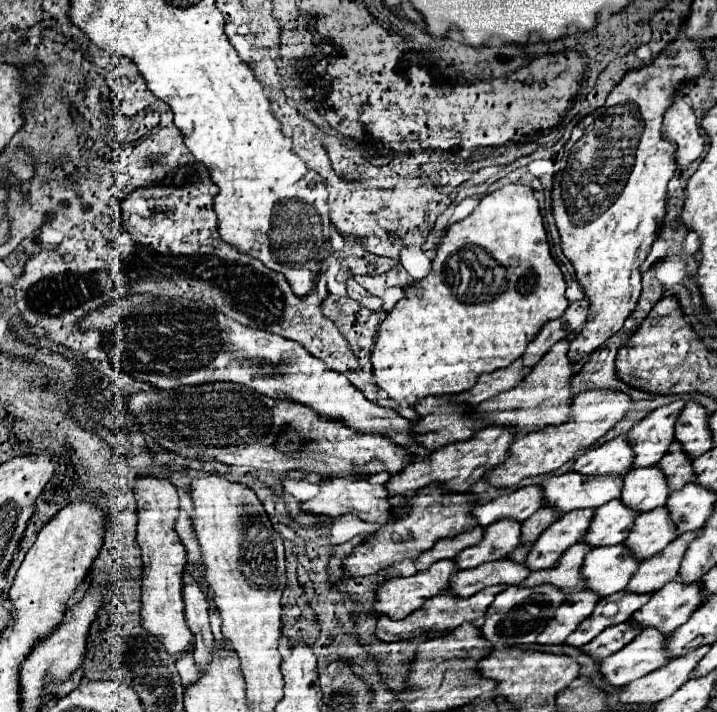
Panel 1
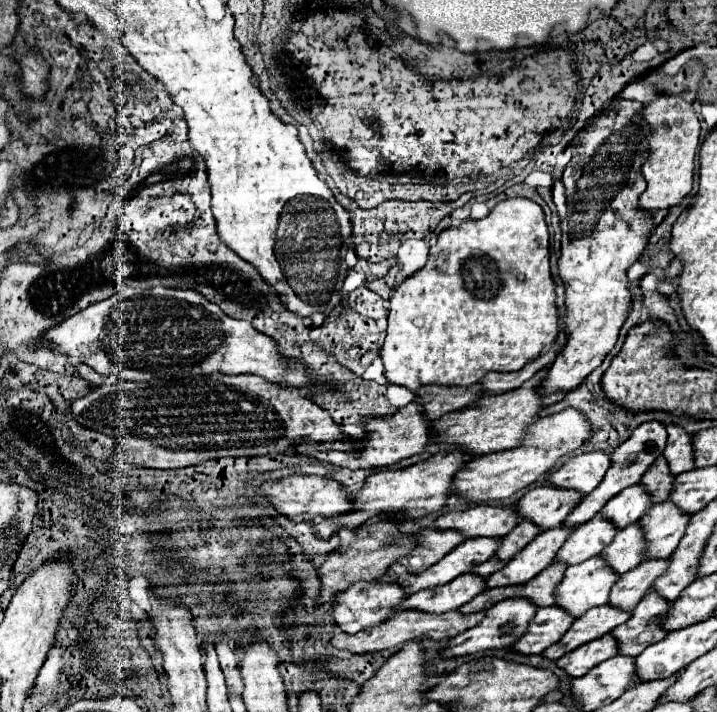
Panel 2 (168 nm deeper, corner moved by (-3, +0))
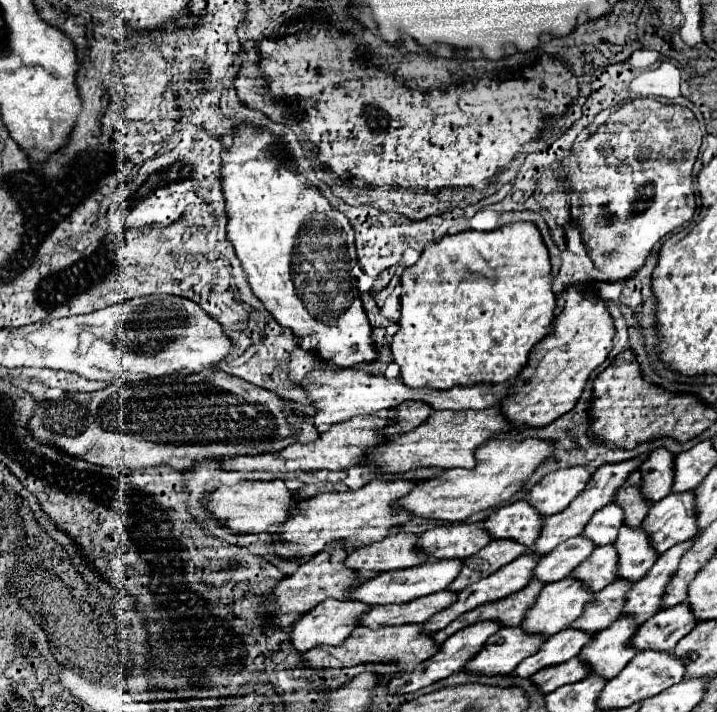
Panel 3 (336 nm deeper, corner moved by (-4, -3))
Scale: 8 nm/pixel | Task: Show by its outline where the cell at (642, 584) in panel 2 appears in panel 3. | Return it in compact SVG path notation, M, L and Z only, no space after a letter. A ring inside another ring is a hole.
M618 579L606 589L598 591L598 601L594 601L594 605L590 605L590 609L586 609L586 613L582 613L578 621L574 621L574 629L598 633L610 627L618 617L622 617L626 593L632 589L632 585L634 581Z

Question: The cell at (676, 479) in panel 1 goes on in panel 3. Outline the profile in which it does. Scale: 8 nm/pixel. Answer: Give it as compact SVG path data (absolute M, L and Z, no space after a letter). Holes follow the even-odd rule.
M634 471L630 475L630 479L626 481L626 485L620 489L620 493L616 493L616 501L620 505L624 505L626 509L626 525L642 525L642 521L646 519L652 501L644 497L642 493L642 471Z

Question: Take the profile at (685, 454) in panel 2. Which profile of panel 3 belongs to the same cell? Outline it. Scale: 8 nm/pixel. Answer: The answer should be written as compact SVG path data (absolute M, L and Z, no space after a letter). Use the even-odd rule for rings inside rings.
M666 447L654 449L642 463L640 471L644 477L642 487L646 489L646 495L650 495L652 501L660 501L674 485L674 455Z

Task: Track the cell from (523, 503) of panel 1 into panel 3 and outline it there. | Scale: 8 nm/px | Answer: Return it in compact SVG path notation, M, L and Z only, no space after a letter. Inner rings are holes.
M482 521L478 523L458 523L458 525L436 525L420 535L420 549L442 557L466 559L478 553L492 541L490 533L484 529Z

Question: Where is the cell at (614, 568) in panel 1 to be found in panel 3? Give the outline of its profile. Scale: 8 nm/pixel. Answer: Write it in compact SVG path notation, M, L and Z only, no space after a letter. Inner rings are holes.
M566 577L562 581L554 581L554 583L548 583L540 595L538 595L538 601L534 603L534 607L530 609L530 613L526 615L526 619L522 621L522 627L530 633L542 633L542 635L554 635L566 627L570 627L586 609L586 605L590 601L594 601L594 591L580 579L574 579L574 577Z

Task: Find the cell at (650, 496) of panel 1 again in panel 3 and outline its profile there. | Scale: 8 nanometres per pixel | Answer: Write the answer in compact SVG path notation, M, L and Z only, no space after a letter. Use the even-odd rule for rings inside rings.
M612 501L594 513L594 517L588 521L584 529L584 535L590 537L596 545L608 545L616 539L622 523L624 523L624 509L622 505Z

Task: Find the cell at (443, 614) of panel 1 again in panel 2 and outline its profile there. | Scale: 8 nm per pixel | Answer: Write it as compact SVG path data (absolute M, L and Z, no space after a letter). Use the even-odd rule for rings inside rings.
M405 610L405 612L397 612L391 618L387 618L385 622L381 622L379 626L373 628L365 628L353 636L339 632L331 638L331 644L339 650L349 650L353 654L367 654L367 652L379 652L379 650L389 650L389 648L397 648L403 642L409 640L443 640L443 638L453 638L473 626L477 626L483 620L483 612L481 614L469 614L463 616L461 612L445 612L445 614L425 614L425 612L417 612L417 610Z

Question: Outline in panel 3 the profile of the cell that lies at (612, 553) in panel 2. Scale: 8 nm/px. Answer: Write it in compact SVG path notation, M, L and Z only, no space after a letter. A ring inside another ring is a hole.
M616 545L596 547L594 553L574 569L572 577L582 577L590 589L600 591L618 579L618 553Z

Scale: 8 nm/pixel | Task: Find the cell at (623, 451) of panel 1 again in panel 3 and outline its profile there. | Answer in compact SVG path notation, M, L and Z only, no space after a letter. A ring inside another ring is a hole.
M574 465L548 473L528 493L528 501L542 513L554 515L564 511L588 485L590 471L584 465Z

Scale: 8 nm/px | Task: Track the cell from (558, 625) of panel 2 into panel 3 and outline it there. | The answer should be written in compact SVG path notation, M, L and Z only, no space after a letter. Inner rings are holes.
M502 627L500 633L490 637L484 649L474 657L466 669L472 673L484 675L506 675L512 673L520 661L534 655L546 635L540 633L526 633L522 627Z

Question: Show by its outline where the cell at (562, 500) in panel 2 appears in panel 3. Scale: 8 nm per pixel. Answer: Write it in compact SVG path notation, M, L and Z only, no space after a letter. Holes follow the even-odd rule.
M526 499L494 511L484 527L494 539L514 539L524 545L534 545L542 533L544 515L538 513Z

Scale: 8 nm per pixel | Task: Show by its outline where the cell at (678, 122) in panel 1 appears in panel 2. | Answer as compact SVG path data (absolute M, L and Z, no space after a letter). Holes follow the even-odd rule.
M659 96L653 102L643 104L641 116L651 126L649 132L649 156L641 166L641 174L647 182L645 192L639 198L639 208L651 214L659 214L661 210L669 210L691 192L693 188L693 168L695 168L695 152L699 148L699 118L689 102L679 96Z

